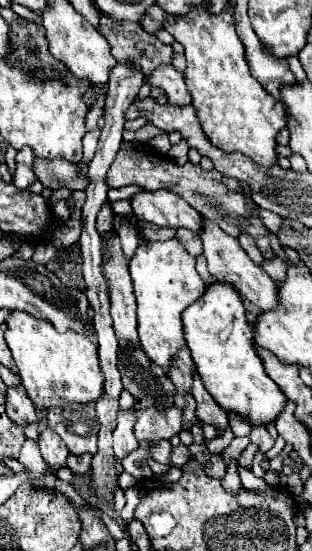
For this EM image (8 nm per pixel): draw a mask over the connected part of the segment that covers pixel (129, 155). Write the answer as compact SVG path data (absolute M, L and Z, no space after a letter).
M123 141L119 151L117 151L115 161L111 163L111 167L107 171L105 181L107 181L109 189L119 189L119 187L125 187L125 185L139 185L147 191L167 189L167 191L183 197L205 219L213 221L215 225L219 225L229 235L239 237L239 233L249 233L255 239L261 253L265 257L273 257L273 251L269 247L267 229L265 229L261 217L257 215L257 205L243 195L243 189L241 189L237 179L227 177L227 175L219 173L217 169L215 171L203 171L199 165L193 165L191 161L187 161L185 165L177 165L177 163L169 161L167 157L155 153L153 147L147 145L147 143L127 143L127 141Z

